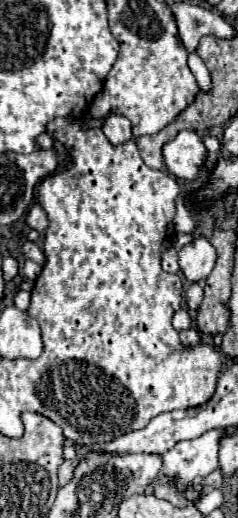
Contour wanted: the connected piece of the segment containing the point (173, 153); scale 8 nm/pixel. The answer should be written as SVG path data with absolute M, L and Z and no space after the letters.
M178 131L178 135L162 147L162 155L164 165L170 173L192 181L202 169L206 147L202 145L196 131Z

